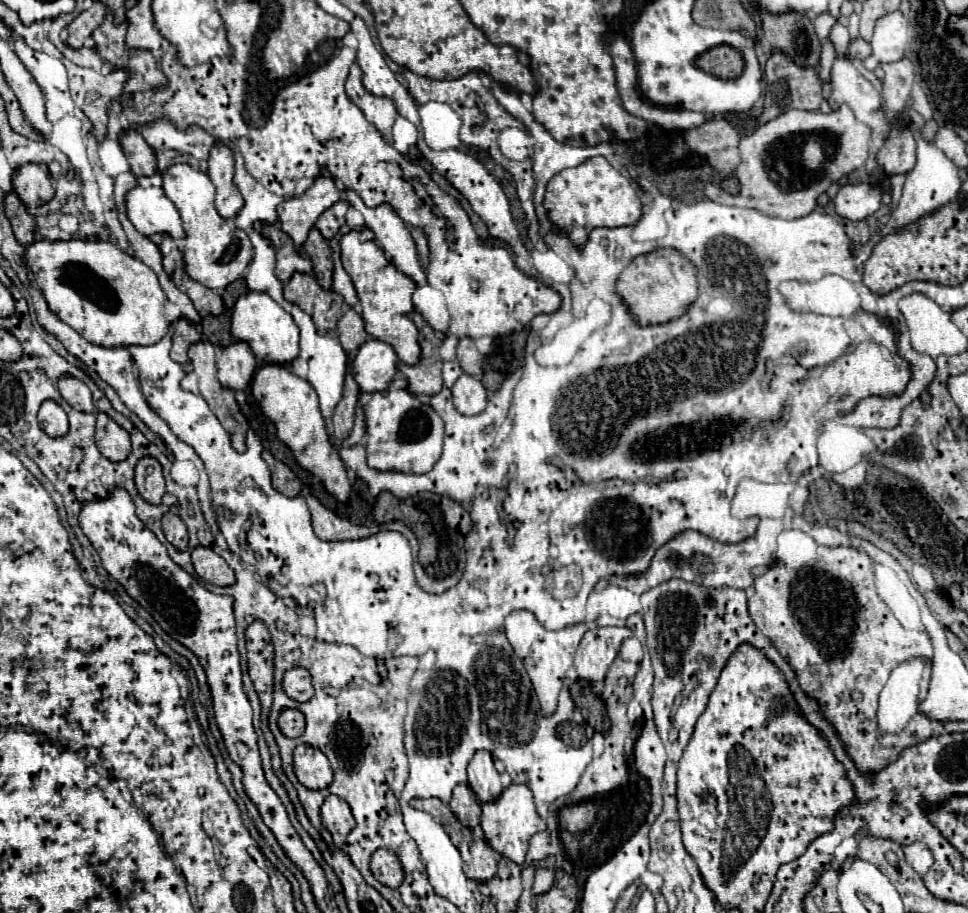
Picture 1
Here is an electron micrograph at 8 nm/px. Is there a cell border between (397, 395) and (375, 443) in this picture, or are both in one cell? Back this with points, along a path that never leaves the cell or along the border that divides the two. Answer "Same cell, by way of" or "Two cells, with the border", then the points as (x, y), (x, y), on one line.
Same cell, by way of (393, 416), (374, 442)

